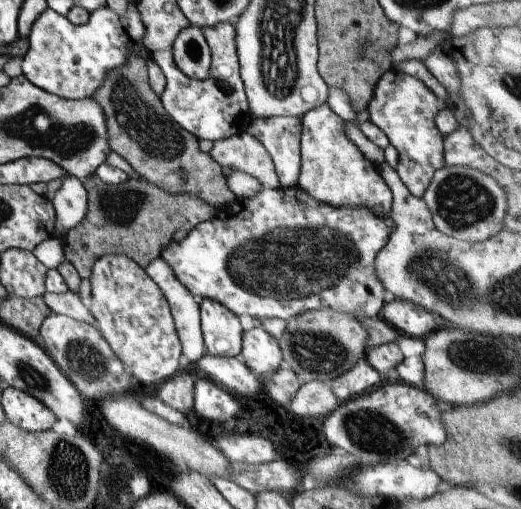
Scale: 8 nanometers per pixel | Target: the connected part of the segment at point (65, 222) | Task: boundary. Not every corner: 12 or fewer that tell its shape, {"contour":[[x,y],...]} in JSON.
{"contour":[[66,176],[51,201],[54,237],[63,239],[86,216],[84,182]]}

